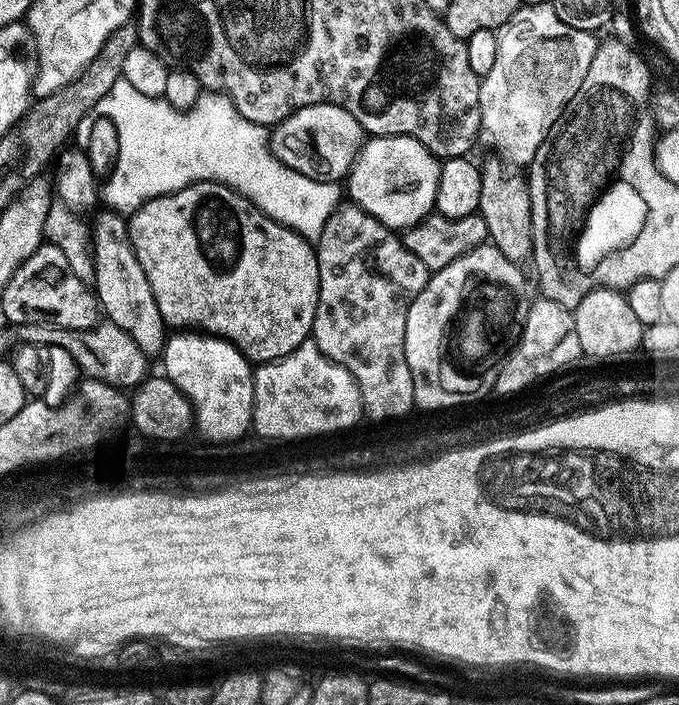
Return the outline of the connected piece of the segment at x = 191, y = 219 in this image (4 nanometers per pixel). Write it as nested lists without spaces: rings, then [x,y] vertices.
[[[200,178],[195,184],[181,186],[177,192],[157,194],[155,198],[135,209],[127,217],[127,222],[128,241],[146,274],[146,282],[150,282],[150,290],[154,290],[154,302],[158,302],[158,310],[169,329],[199,330],[209,336],[219,336],[221,340],[231,342],[249,362],[255,362],[257,365],[267,364],[269,360],[277,360],[290,354],[303,340],[311,337],[320,289],[315,247],[289,225],[279,224],[267,211],[255,208],[251,200],[247,200],[245,196],[241,200],[236,200],[235,187],[221,184],[212,178]]]

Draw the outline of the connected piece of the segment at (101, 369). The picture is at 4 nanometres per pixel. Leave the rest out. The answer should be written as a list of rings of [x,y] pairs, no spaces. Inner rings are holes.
[[[97,322],[92,328],[74,330],[73,328],[53,328],[50,324],[21,324],[15,329],[16,336],[21,345],[37,344],[51,346],[53,349],[61,348],[66,355],[81,368],[85,377],[92,377],[109,384],[117,390],[135,389],[143,383],[149,375],[149,357],[144,351],[118,326],[107,322]]]

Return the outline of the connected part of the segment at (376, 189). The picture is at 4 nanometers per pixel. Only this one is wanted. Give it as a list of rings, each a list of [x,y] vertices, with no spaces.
[[[373,136],[365,139],[363,148],[358,153],[352,169],[346,177],[346,192],[353,203],[366,210],[378,222],[393,230],[407,230],[412,228],[434,208],[433,201],[438,190],[441,161],[422,142],[413,136]]]

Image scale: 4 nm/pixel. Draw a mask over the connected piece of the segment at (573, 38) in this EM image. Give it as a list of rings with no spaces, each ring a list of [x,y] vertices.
[[[525,3],[501,28],[495,29],[495,34],[498,54],[490,74],[480,82],[478,136],[497,148],[505,161],[525,166],[535,158],[544,139],[546,144],[553,135],[574,94],[582,90],[582,78],[590,70],[598,40],[593,33],[566,26],[563,15],[548,4]]]

